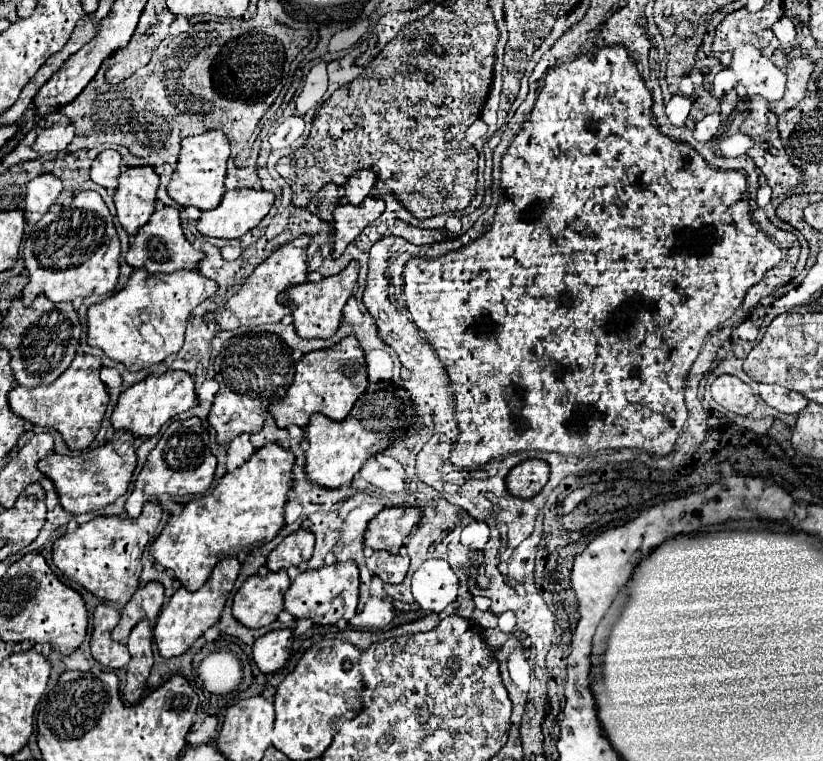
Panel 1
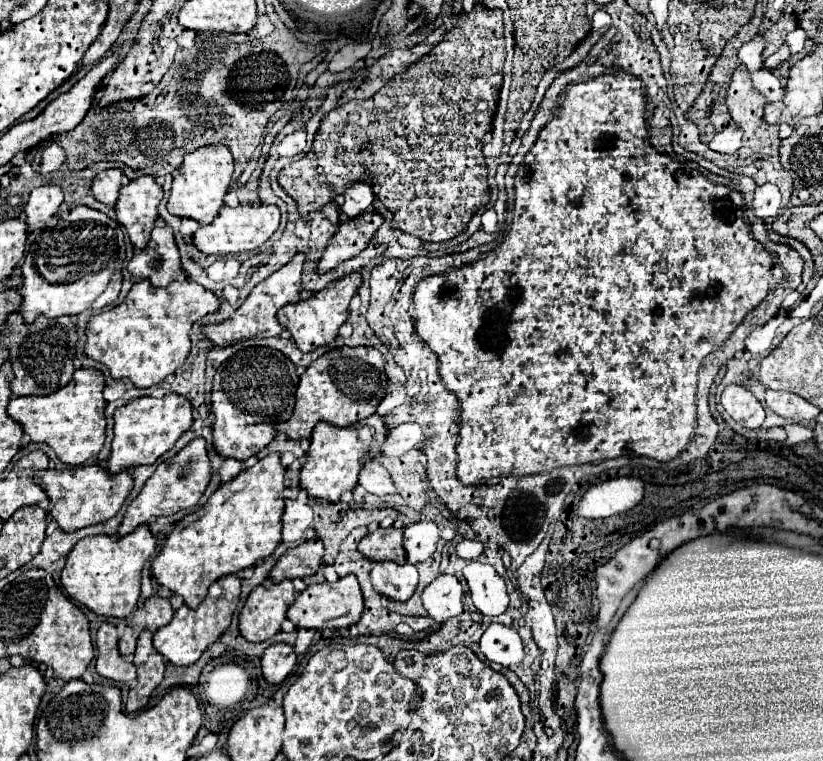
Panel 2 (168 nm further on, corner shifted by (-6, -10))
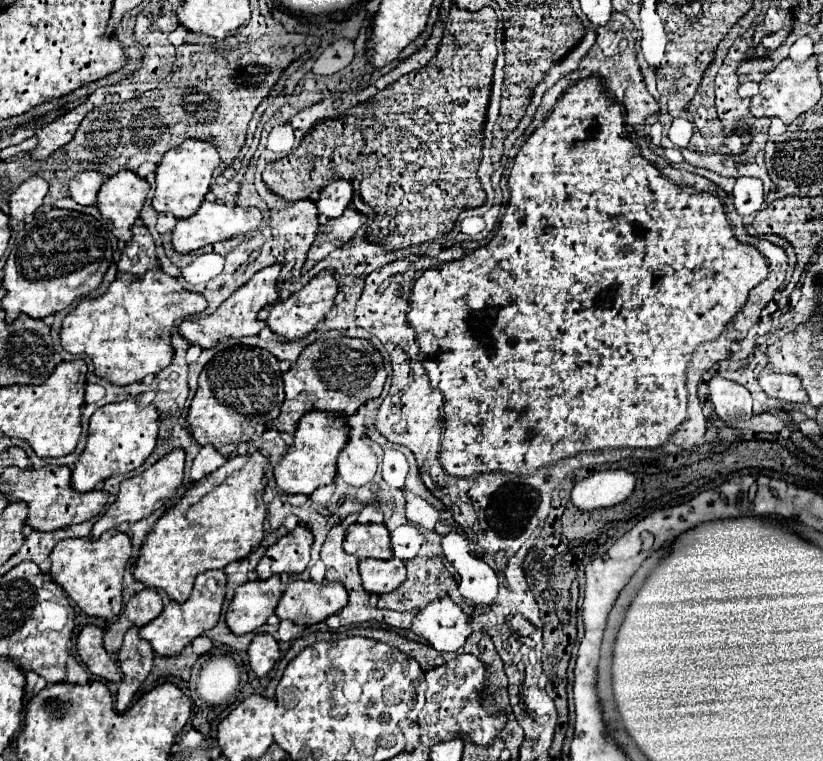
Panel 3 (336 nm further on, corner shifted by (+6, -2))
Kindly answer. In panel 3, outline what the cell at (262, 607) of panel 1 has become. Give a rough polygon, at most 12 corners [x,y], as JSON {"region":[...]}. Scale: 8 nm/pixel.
{"region":[[280,576],[246,582],[226,610],[234,634],[260,628],[282,596]]}

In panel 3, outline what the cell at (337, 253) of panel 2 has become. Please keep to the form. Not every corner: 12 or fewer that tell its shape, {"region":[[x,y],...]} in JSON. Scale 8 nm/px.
{"region":[[354,208],[326,220],[308,250],[310,270],[352,240],[368,218]]}

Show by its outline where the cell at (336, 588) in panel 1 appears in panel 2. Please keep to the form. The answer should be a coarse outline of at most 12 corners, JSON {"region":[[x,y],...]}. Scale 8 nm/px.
{"region":[[358,580],[310,584],[288,608],[296,628],[348,628],[360,620]]}

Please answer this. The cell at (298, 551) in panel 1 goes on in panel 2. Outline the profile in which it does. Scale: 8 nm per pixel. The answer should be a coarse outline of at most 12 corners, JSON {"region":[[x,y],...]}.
{"region":[[318,538],[290,548],[270,572],[276,584],[314,576],[324,556]]}

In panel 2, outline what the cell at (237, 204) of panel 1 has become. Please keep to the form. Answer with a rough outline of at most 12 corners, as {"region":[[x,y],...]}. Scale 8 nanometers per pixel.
{"region":[[222,206],[192,242],[204,254],[246,252],[280,224],[276,206]]}

